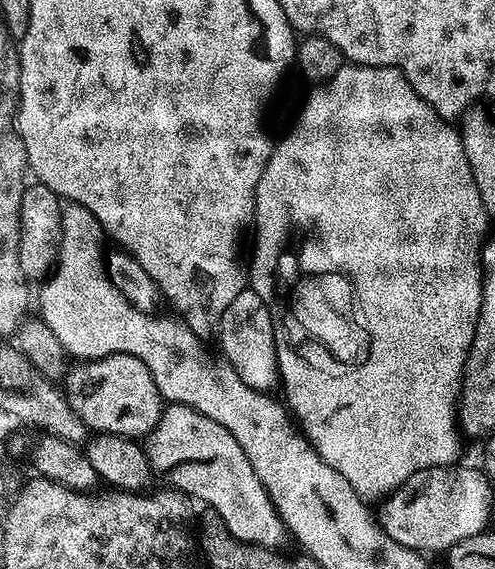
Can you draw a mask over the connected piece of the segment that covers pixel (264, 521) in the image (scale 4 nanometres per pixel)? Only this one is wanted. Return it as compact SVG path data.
M168 403L161 410L160 420L152 434L147 436L146 450L153 472L157 476L169 475L171 486L185 496L197 495L211 510L217 511L226 525L226 529L240 543L253 543L255 547L279 548L279 543L286 539L286 528L280 515L274 509L262 481L258 481L258 473L254 473L254 465L250 465L250 457L242 453L242 445L234 441L230 429L218 425L210 417L198 413L192 407L181 403Z

